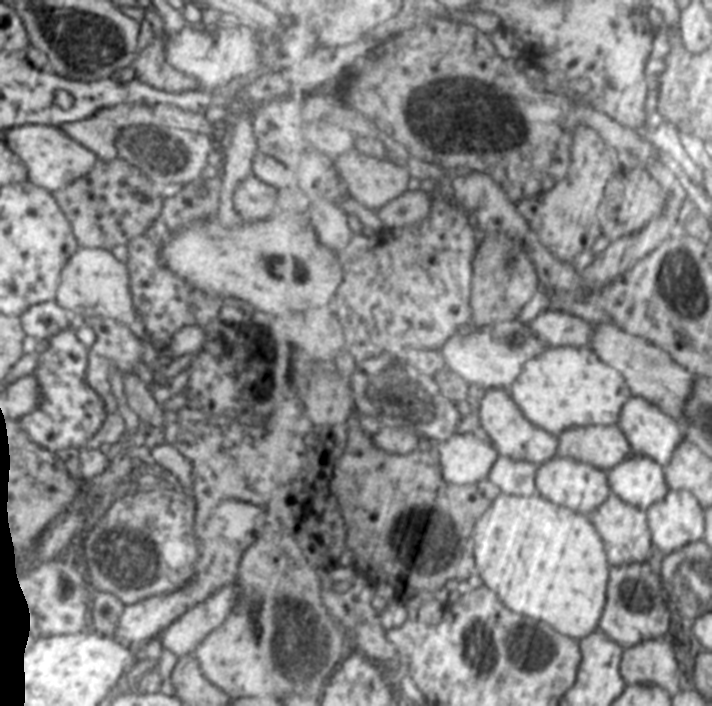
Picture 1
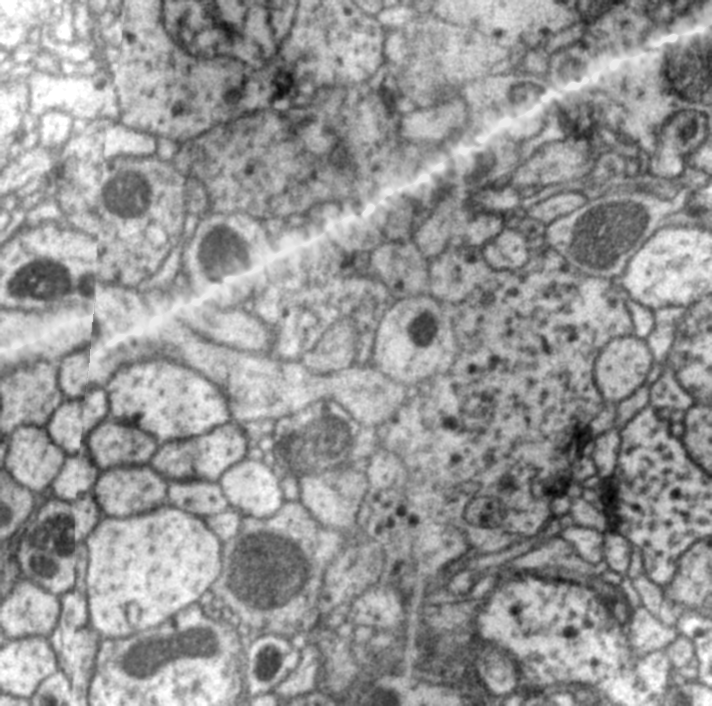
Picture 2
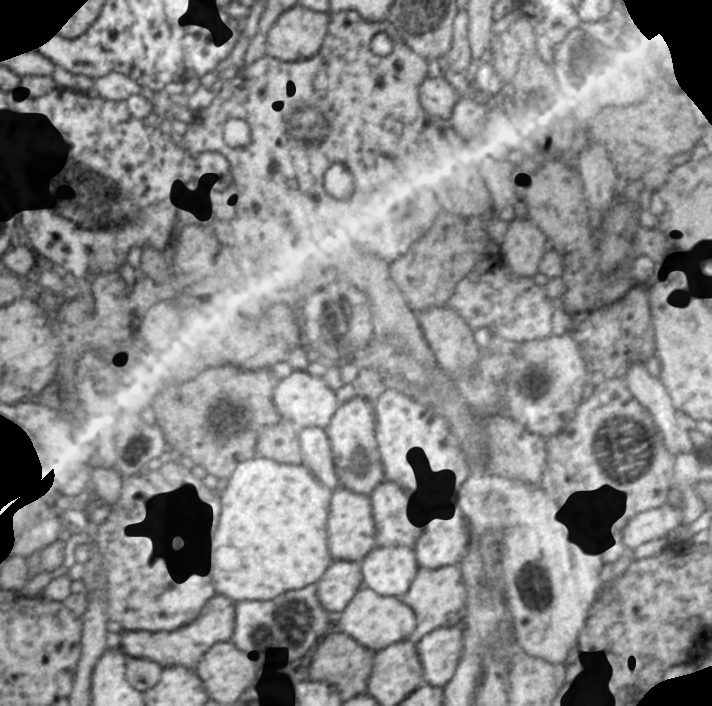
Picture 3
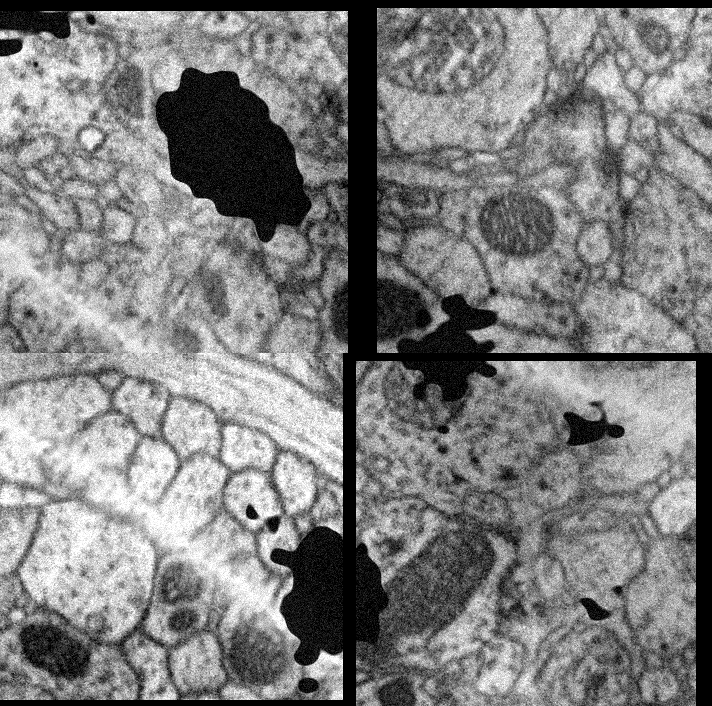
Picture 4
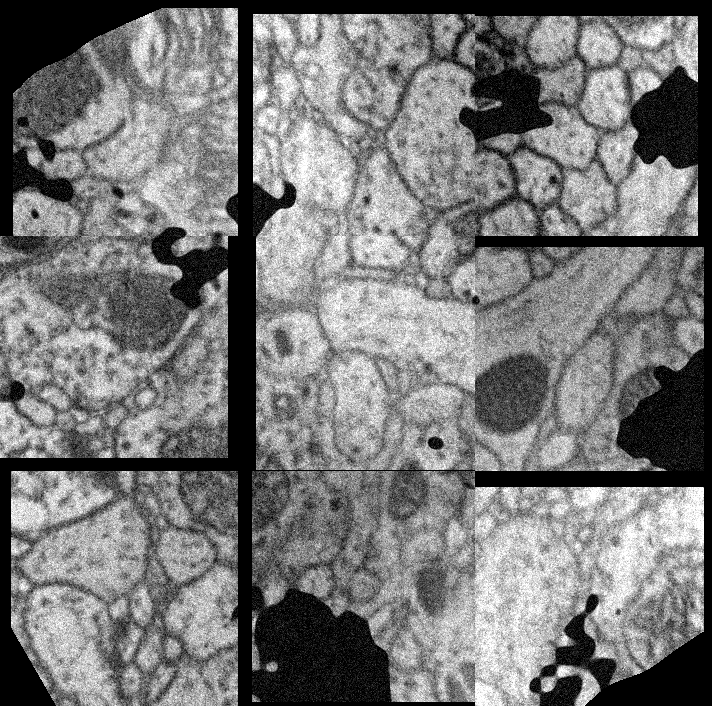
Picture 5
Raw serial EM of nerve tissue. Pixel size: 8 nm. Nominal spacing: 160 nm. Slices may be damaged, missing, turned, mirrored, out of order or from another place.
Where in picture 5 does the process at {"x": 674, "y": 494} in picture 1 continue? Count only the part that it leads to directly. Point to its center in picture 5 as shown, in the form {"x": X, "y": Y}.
{"x": 559, "y": 129}

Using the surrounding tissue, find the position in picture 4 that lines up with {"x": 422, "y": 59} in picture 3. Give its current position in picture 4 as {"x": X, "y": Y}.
{"x": 49, "y": 245}

